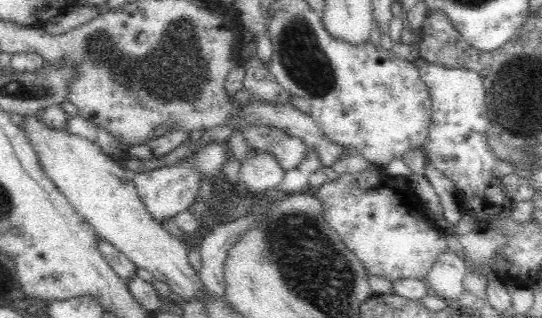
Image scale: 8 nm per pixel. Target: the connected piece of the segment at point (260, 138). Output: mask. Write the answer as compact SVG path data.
M248 124L242 134L250 151L272 153L285 171L297 167L308 150L302 139L271 126Z

